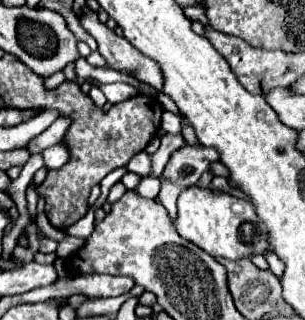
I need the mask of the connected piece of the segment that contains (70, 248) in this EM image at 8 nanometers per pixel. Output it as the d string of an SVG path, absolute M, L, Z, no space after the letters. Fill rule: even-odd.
M68 236L58 244L56 255L63 259L70 258L72 254L76 253L84 245L84 243L85 241L80 238Z

